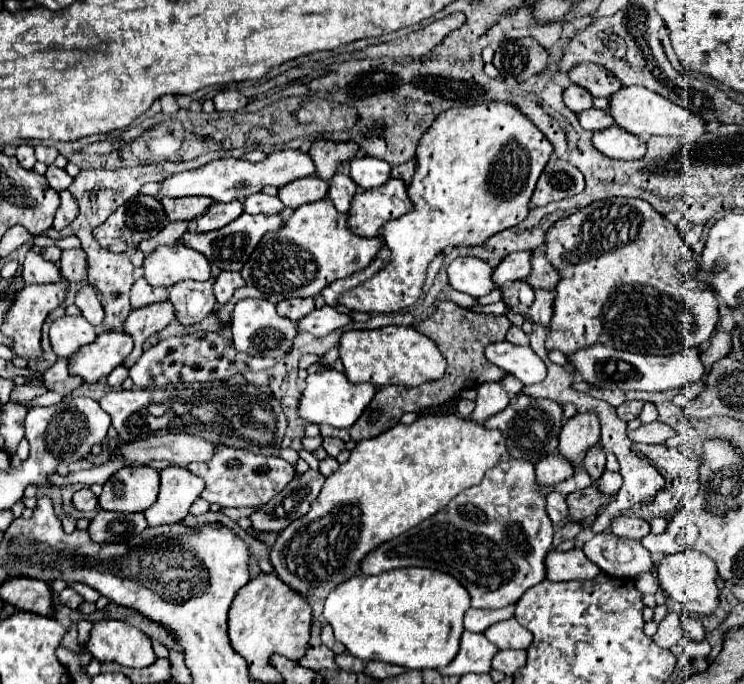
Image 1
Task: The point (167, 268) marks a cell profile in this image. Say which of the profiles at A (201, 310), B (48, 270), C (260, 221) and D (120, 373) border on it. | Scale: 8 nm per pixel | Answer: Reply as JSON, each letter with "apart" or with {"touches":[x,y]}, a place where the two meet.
{"A":{"touches":[192,280]},"B":"apart","C":{"touches":[201,253]},"D":"apart"}

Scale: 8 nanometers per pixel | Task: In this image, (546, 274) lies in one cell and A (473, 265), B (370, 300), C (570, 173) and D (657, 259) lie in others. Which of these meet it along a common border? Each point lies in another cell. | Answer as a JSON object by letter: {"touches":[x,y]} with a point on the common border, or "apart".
{"A":"apart","B":"apart","C":"apart","D":{"touches":[554,268]}}

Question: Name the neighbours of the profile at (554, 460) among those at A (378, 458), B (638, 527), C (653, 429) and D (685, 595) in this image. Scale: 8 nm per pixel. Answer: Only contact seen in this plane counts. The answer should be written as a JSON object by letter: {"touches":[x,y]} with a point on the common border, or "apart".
{"A":"apart","B":"apart","C":"apart","D":"apart"}

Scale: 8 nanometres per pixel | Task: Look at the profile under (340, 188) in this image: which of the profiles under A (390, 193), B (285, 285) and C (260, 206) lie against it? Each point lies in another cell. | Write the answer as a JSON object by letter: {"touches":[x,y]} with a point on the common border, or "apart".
{"A":{"touches":[350,202]},"B":{"touches":[334,206]},"C":"apart"}

